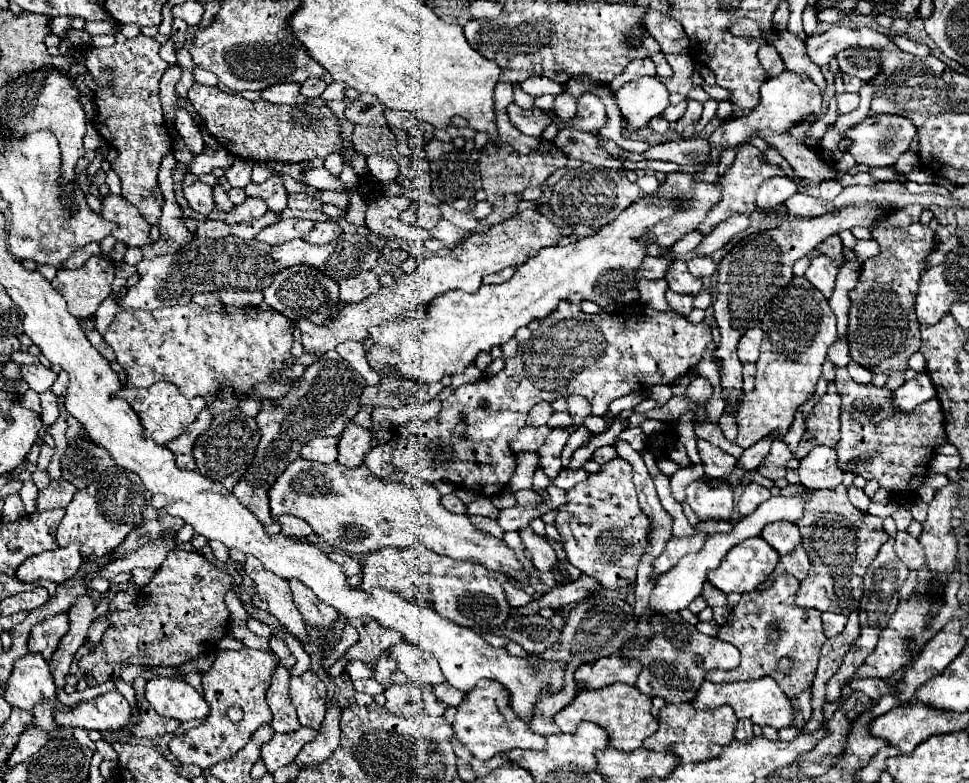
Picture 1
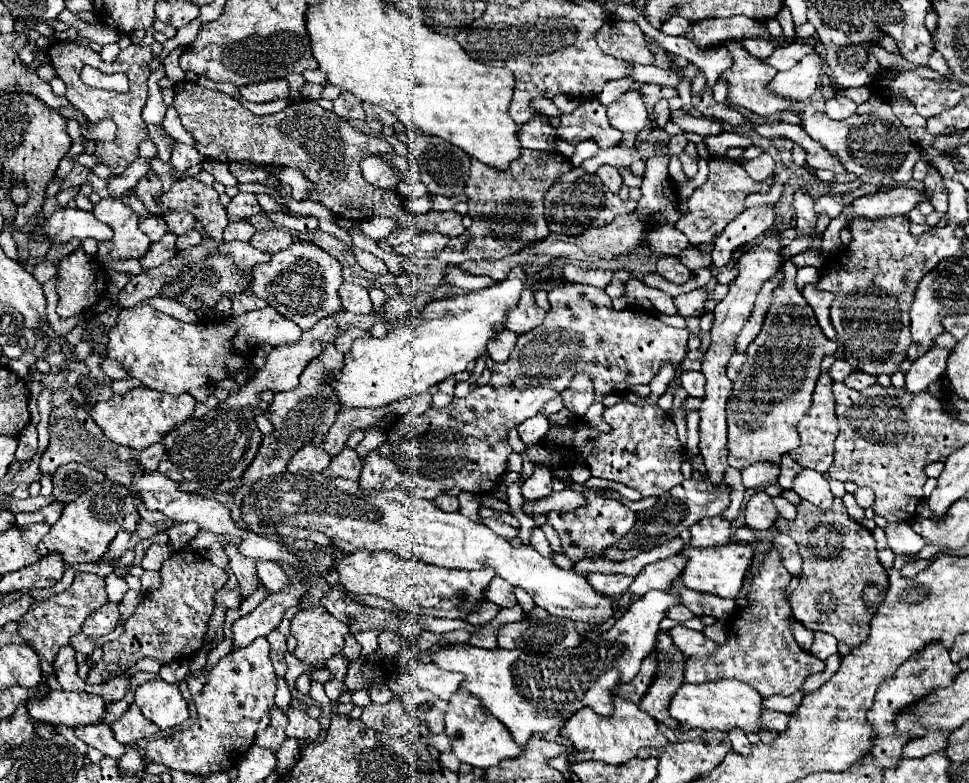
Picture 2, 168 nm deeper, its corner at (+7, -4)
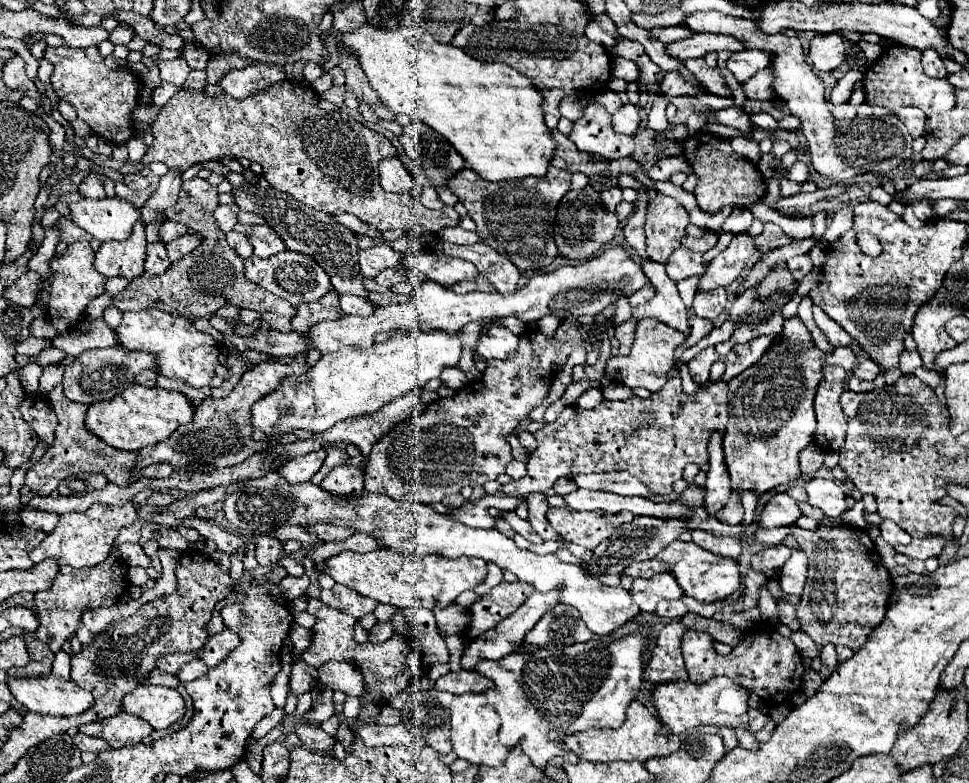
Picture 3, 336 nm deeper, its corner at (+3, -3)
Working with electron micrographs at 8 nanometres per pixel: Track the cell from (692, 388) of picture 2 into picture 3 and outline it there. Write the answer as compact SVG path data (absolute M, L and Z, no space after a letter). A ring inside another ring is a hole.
M706 347L704 351L700 351L700 353L688 363L690 375L692 375L692 379L694 379L698 385L702 385L702 383L706 383L706 381L710 379L710 367L712 367L712 363L718 361L718 357L720 357L720 355L716 353L714 347Z

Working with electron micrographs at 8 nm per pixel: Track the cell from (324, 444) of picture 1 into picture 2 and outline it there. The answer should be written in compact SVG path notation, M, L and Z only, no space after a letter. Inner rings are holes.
M308 444L304 448L300 448L292 460L288 462L286 470L288 472L298 472L298 470L310 470L310 472L322 472L328 464L330 464L330 456L328 452L324 452L324 448Z

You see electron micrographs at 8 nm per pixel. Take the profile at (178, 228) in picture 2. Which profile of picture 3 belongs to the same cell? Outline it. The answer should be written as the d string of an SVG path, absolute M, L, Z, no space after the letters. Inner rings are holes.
M164 221L160 227L160 237L164 243L170 243L172 239L178 239L188 233L188 227L184 223L174 223L174 221Z

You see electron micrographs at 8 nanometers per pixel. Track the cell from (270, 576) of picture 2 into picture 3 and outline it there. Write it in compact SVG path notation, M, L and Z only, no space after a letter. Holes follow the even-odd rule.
M254 535L256 539L256 561L260 565L272 565L280 561L284 543L272 535Z

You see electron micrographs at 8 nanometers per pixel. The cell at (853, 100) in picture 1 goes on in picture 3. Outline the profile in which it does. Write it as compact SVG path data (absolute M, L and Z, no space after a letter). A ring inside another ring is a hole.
M850 103L836 105L836 107L832 109L832 117L834 117L834 119L854 119L854 117L856 117L856 107L850 105Z

